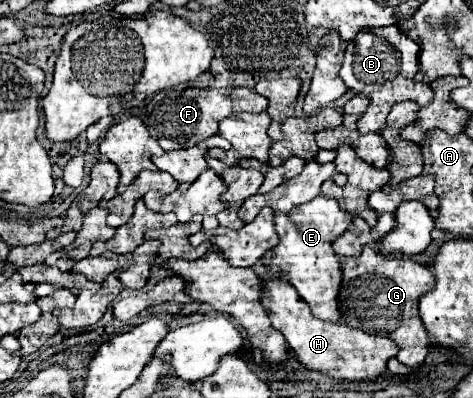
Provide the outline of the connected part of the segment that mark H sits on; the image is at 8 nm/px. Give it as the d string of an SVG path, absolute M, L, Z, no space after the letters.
M261 268L261 278L263 278L261 302L269 312L271 324L285 336L287 344L307 370L315 370L335 380L349 380L349 382L365 382L365 380L373 382L381 374L385 374L387 362L399 352L399 346L393 340L359 328L349 328L345 324L323 322L311 314L309 306L299 298L295 288L291 288L287 282L269 276L265 268Z

